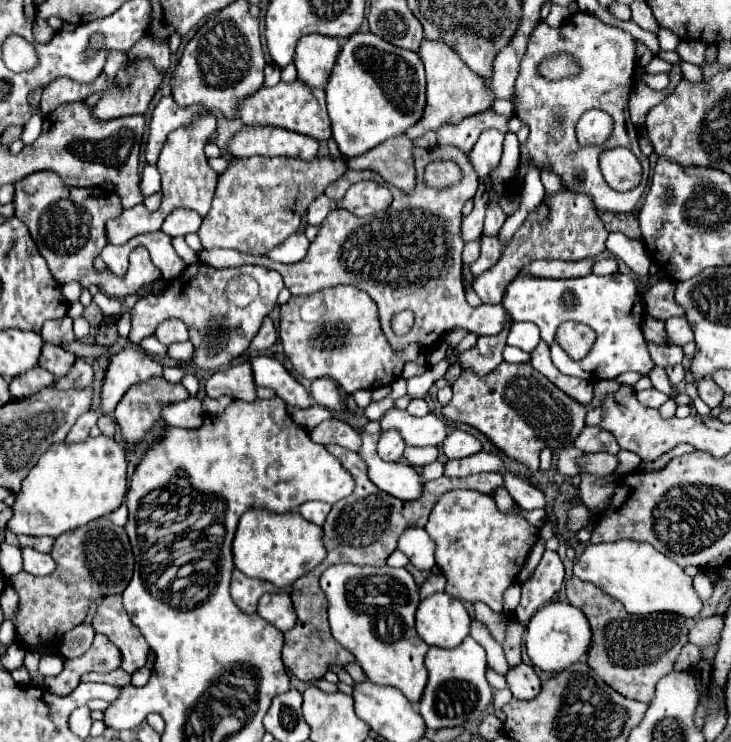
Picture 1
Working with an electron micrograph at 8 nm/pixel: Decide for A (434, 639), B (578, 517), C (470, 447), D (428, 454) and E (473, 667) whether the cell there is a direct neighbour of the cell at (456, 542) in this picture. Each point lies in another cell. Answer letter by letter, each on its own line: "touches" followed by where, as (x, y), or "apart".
A: touches (456, 597)
B: apart
C: apart
D: apart
E: apart

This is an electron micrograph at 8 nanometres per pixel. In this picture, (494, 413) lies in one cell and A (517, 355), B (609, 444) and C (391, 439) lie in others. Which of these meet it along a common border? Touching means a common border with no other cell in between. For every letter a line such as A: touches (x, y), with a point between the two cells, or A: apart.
A: touches (515, 362)
B: touches (578, 435)
C: apart

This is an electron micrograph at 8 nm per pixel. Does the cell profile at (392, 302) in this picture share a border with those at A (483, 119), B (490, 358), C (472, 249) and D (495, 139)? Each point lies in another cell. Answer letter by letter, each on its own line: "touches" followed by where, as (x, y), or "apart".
A: touches (452, 146)
B: touches (496, 333)
C: touches (461, 254)
D: touches (472, 165)

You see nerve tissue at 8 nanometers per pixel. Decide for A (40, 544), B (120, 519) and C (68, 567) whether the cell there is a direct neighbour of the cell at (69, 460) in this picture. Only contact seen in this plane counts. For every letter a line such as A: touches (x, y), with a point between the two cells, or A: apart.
A: touches (37, 535)
B: touches (115, 509)
C: touches (81, 526)

